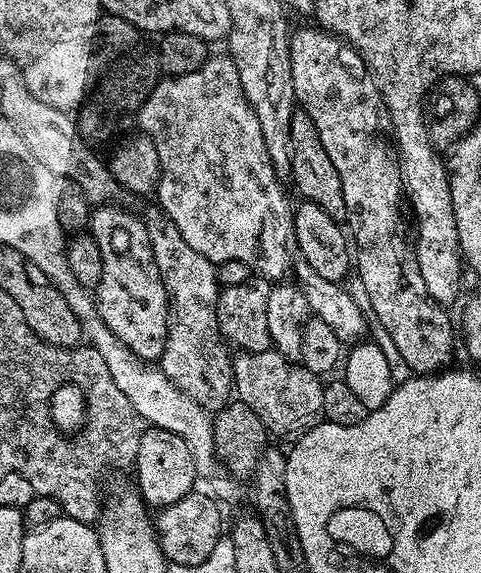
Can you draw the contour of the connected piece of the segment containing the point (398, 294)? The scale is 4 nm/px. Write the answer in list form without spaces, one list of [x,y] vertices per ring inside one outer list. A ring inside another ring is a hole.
[[[311,26],[311,27],[312,28],[300,28],[297,30],[297,32],[295,29],[295,31],[293,31],[291,35],[289,35],[288,37],[288,46],[290,48],[290,78],[294,82],[294,94],[296,95],[297,105],[299,105],[299,107],[306,114],[310,114],[310,122],[314,122],[314,126],[318,130],[318,138],[322,138],[322,147],[326,150],[326,154],[330,158],[330,162],[334,162],[334,170],[338,170],[338,178],[342,182],[342,202],[344,203],[343,219],[345,221],[348,220],[348,224],[346,223],[346,228],[347,231],[350,233],[351,243],[354,245],[354,272],[357,272],[357,274],[360,275],[360,284],[362,287],[364,287],[365,294],[368,295],[369,305],[367,304],[367,307],[370,309],[370,312],[371,312],[370,307],[372,307],[372,312],[374,315],[376,315],[376,317],[374,317],[375,323],[382,325],[382,327],[384,327],[384,329],[386,330],[386,334],[390,334],[390,338],[394,338],[394,346],[398,346],[398,350],[400,351],[400,353],[402,353],[402,358],[406,362],[406,366],[410,366],[410,370],[413,372],[413,374],[435,374],[441,371],[441,369],[443,369],[445,366],[451,365],[448,363],[450,363],[452,360],[452,328],[454,332],[454,324],[453,321],[452,324],[450,321],[448,321],[448,316],[446,313],[444,313],[447,311],[445,311],[445,309],[441,307],[441,305],[436,304],[433,300],[431,300],[430,297],[428,297],[428,291],[426,290],[426,286],[422,282],[422,276],[420,274],[420,271],[418,270],[418,264],[416,262],[416,253],[414,251],[414,244],[413,241],[410,239],[410,228],[409,225],[408,228],[406,225],[404,225],[404,212],[406,216],[406,208],[405,205],[402,203],[402,181],[400,179],[400,166],[397,157],[394,155],[393,145],[389,143],[389,141],[387,144],[387,142],[384,141],[383,134],[380,133],[380,116],[382,120],[382,101],[380,98],[380,90],[379,88],[377,88],[376,81],[372,73],[369,72],[367,64],[364,63],[364,59],[360,57],[360,53],[357,52],[356,49],[353,48],[351,44],[345,42],[343,39],[341,39],[341,37],[335,34],[329,34],[327,31],[321,30],[319,27],[316,26]]]

